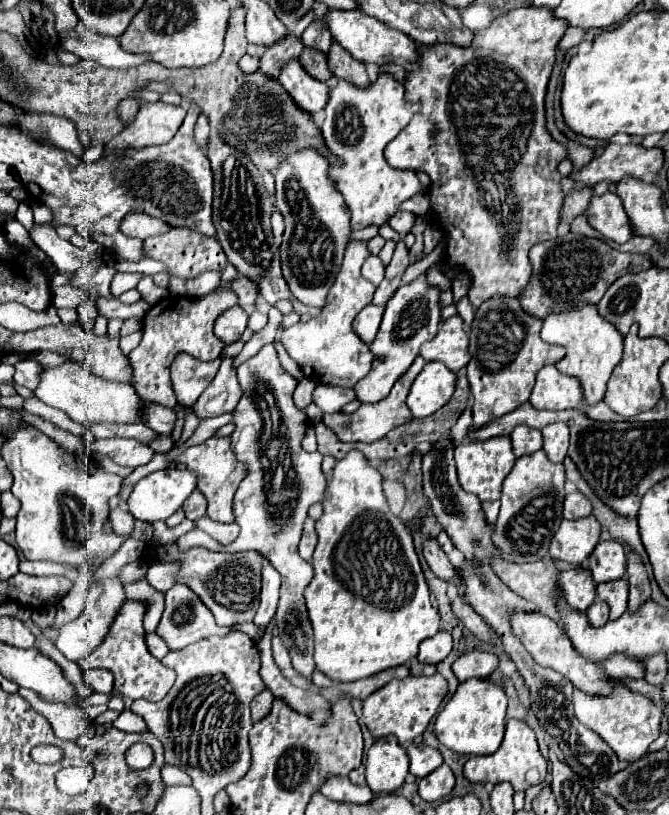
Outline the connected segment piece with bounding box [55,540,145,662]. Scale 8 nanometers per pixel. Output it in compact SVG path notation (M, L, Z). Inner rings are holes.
M127 540L113 558L105 560L103 568L97 568L95 576L99 578L99 584L91 586L91 590L87 594L87 602L85 602L83 614L79 618L75 618L73 622L69 622L69 624L65 624L65 626L59 628L59 638L57 638L55 646L65 654L67 660L79 662L79 660L87 658L93 652L93 648L97 648L105 640L105 636L107 636L113 620L117 618L117 612L121 610L121 604L125 602L125 590L123 590L123 586L117 580L117 572L125 564L139 560L143 548L145 548L145 542L141 542L141 540Z

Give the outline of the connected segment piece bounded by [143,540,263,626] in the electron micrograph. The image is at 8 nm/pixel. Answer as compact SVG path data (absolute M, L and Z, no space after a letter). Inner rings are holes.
M151 540L143 552L143 560L147 564L179 562L181 568L175 576L175 582L189 586L201 598L201 602L213 612L219 626L233 626L239 622L253 620L261 592L261 564L263 564L261 554L257 552L225 554L225 552L211 552L201 546L179 550L175 542L163 544L159 540ZM147 554L157 554L157 556L147 556Z

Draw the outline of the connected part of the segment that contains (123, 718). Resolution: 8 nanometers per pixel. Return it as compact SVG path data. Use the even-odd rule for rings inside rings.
M125 710L113 722L113 726L123 732L147 732L147 724L131 710Z

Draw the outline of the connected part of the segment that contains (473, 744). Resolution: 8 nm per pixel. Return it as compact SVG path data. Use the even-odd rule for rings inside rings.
M465 680L459 684L457 692L443 706L435 720L437 738L449 750L459 754L493 754L501 742L506 726L507 696L499 684L491 680Z

